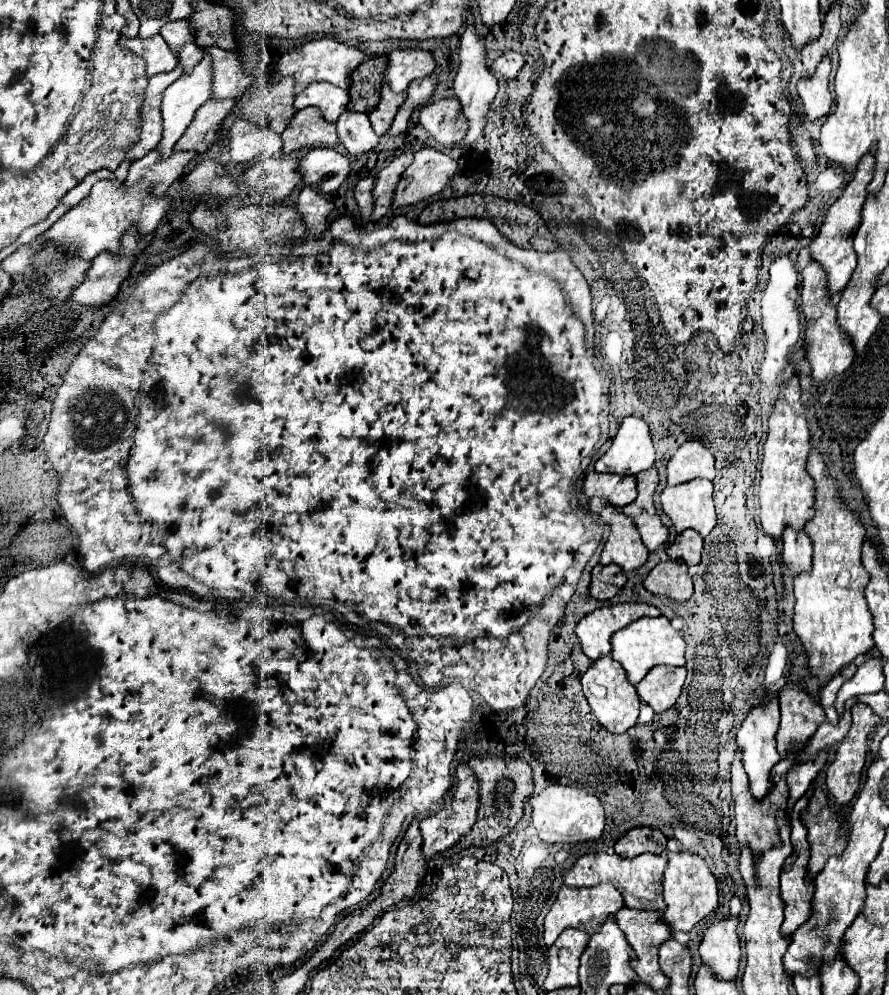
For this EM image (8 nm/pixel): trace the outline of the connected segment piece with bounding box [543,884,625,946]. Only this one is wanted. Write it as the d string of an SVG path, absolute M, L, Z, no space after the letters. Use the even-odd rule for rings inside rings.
M597 884L593 888L567 888L567 886L563 886L557 894L555 904L551 906L549 914L545 916L543 940L547 946L551 946L557 940L559 932L565 928L577 928L577 930L583 930L587 934L595 934L595 932L599 932L601 922L609 914L615 914L617 910L621 910L623 906L625 904L623 904L621 892L617 888L613 888L613 884Z

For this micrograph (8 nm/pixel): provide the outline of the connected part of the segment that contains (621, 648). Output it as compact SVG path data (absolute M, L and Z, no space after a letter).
M665 616L641 618L635 624L629 624L611 636L611 656L625 668L629 682L639 684L645 678L645 674L659 664L685 666L685 640L681 632L673 630Z

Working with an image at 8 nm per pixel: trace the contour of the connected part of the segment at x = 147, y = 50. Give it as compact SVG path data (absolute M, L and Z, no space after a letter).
M155 34L147 40L143 38L121 38L119 40L121 46L129 48L133 54L145 58L145 64L147 64L147 78L151 78L153 74L159 74L159 72L169 72L177 66L177 60L173 58L175 54L169 50L167 42Z

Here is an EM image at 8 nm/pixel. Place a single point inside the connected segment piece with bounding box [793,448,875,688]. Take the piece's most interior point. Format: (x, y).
(831, 619)

